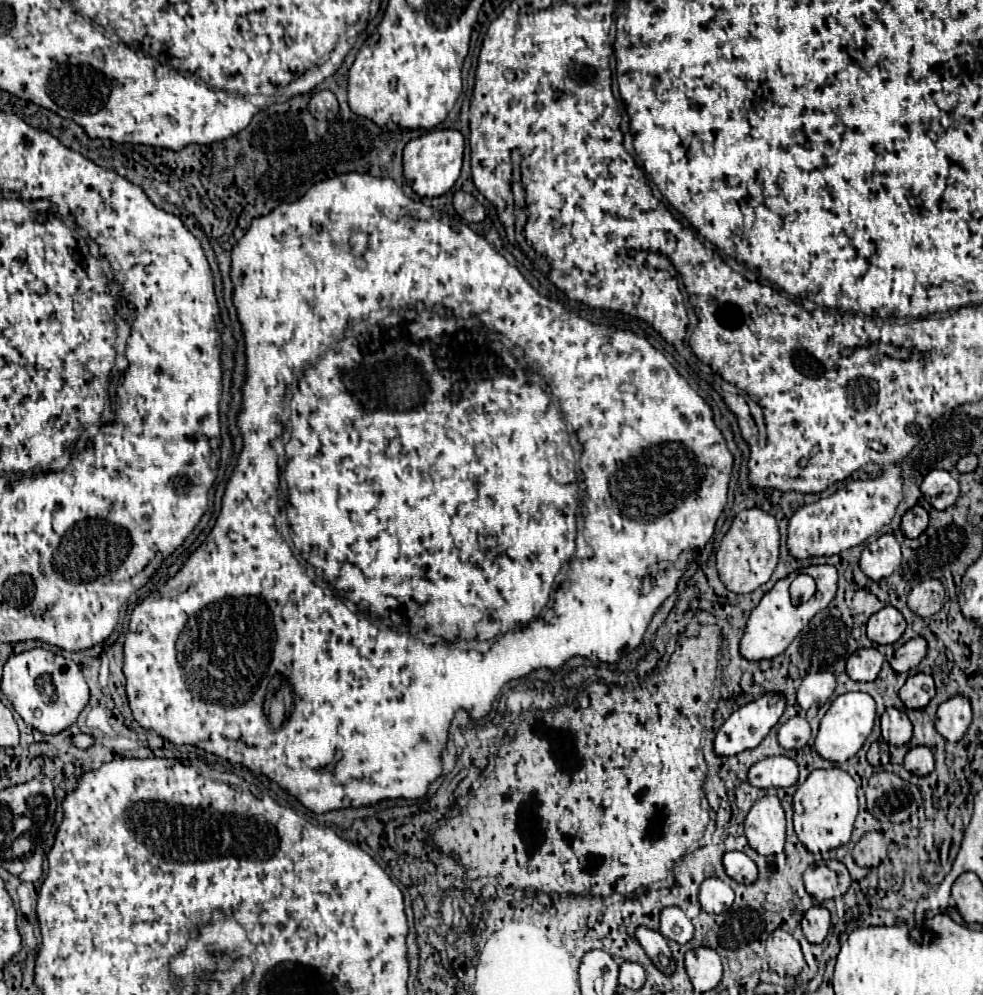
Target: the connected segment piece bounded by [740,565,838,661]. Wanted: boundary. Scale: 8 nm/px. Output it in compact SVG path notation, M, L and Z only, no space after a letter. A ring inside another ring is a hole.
M812 565L812 567L794 571L788 577L780 579L762 597L762 601L750 613L750 619L748 619L748 625L746 625L746 633L744 633L742 641L740 641L740 653L742 653L742 657L746 657L750 661L760 661L760 659L772 659L772 657L784 653L786 647L794 641L794 637L808 625L808 621L818 611L822 611L822 609L826 609L830 605L830 601L836 595L836 583L838 583L838 571L836 571L834 565ZM798 573L808 573L808 575L812 575L816 579L816 593L814 593L814 597L810 601L802 603L802 605L794 605L790 601L790 593L788 593L788 587L790 587L792 579Z

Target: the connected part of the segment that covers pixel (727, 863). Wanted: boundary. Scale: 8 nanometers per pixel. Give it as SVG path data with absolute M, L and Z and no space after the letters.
M730 851L724 855L724 869L728 877L746 885L754 883L758 877L756 863L746 853L740 853L740 851Z

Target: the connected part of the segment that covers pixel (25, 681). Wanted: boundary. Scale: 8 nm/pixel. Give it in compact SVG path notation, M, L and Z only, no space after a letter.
M42 647L12 655L4 663L2 693L28 725L46 735L56 735L76 723L78 715L90 699L82 669L74 661L64 659L62 655L56 655Z

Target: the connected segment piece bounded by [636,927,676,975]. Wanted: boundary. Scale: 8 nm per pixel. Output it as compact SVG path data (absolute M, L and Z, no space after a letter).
M638 927L636 929L636 939L640 941L642 949L646 951L646 955L650 957L654 967L658 967L658 971L662 971L664 975L672 975L674 973L676 963L674 963L674 957L670 953L666 937L662 937L658 931L652 931L652 929L646 929L646 927Z

